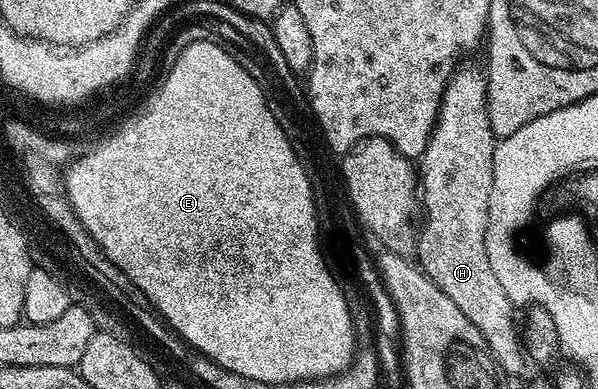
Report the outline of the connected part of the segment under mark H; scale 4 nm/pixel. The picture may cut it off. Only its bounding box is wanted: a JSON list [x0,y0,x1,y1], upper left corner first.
[416,66,516,323]

